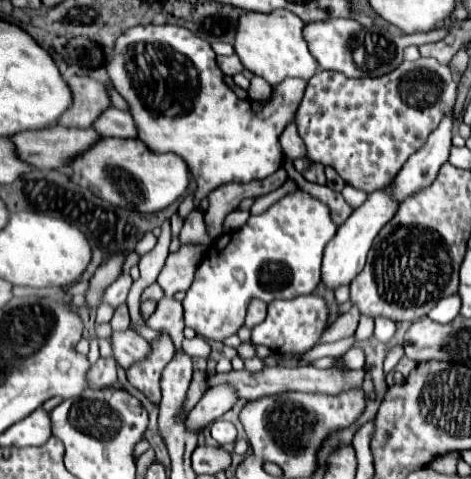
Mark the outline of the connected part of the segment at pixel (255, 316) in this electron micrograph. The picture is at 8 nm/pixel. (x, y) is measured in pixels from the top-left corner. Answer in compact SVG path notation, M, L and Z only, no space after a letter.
M259 299L251 301L251 305L247 309L247 317L245 317L245 327L253 329L255 325L259 325L265 319L265 315L267 315L267 305Z

